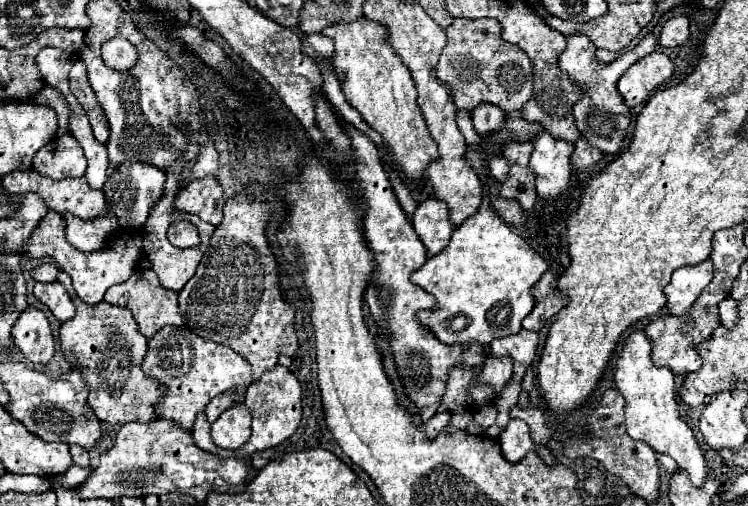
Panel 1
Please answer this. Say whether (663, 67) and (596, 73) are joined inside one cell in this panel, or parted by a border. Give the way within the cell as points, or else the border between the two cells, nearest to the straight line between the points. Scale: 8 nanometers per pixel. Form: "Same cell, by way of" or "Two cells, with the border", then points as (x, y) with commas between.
Two cells, with the border (631, 109), (625, 105), (624, 99), (618, 92), (618, 80), (634, 62), (644, 59), (648, 54), (655, 52)

